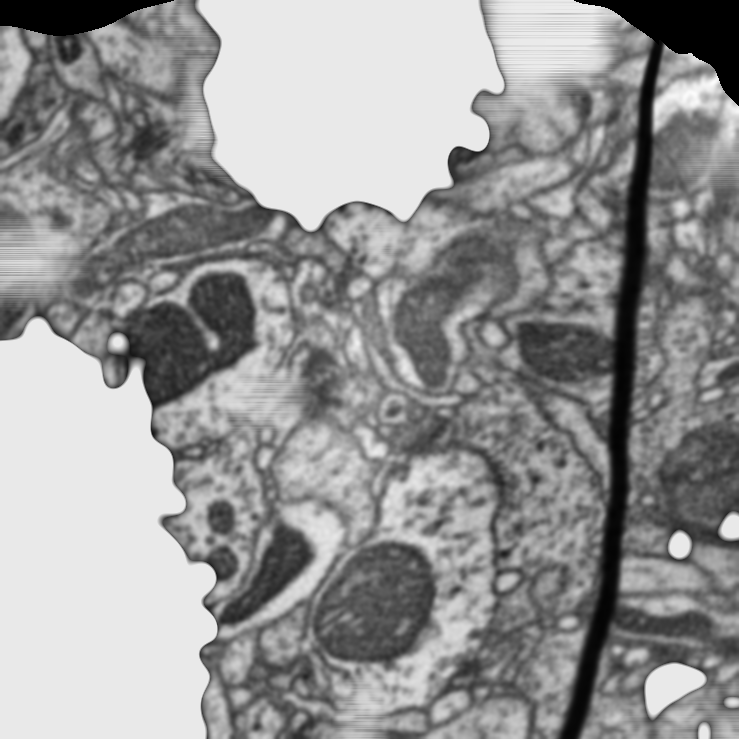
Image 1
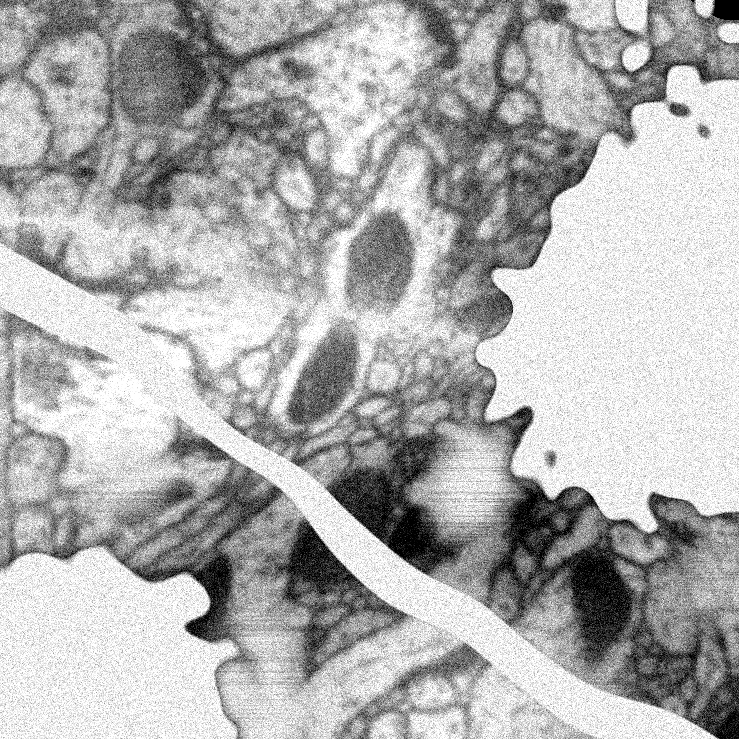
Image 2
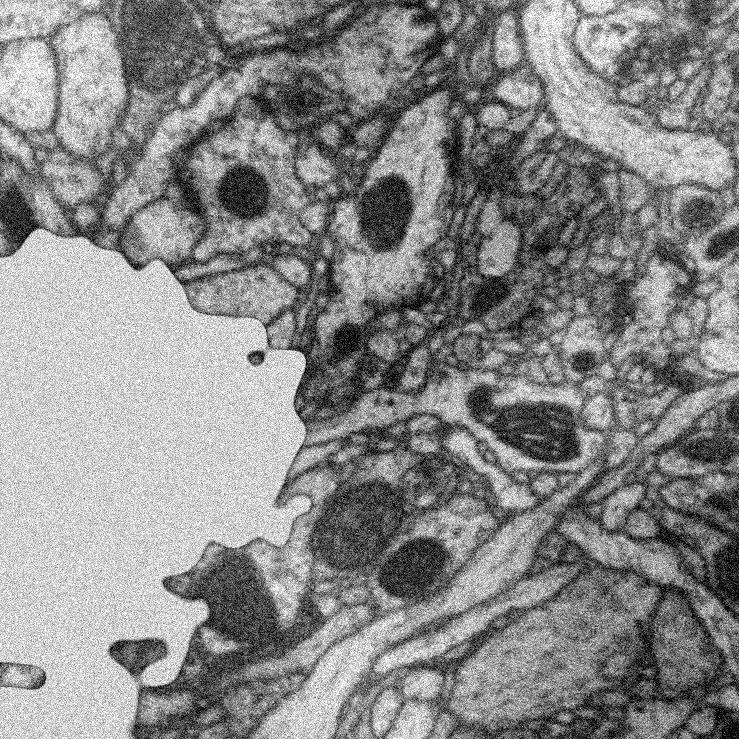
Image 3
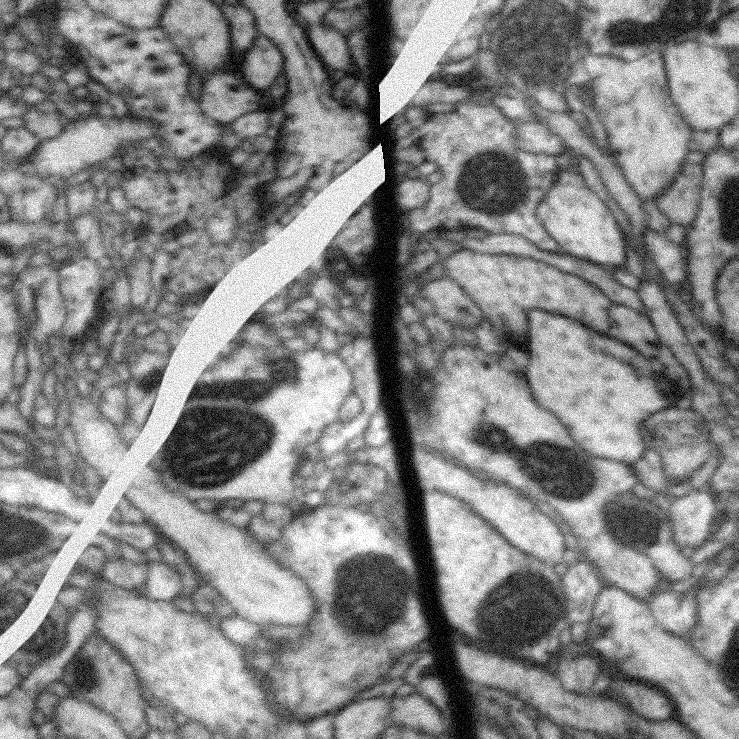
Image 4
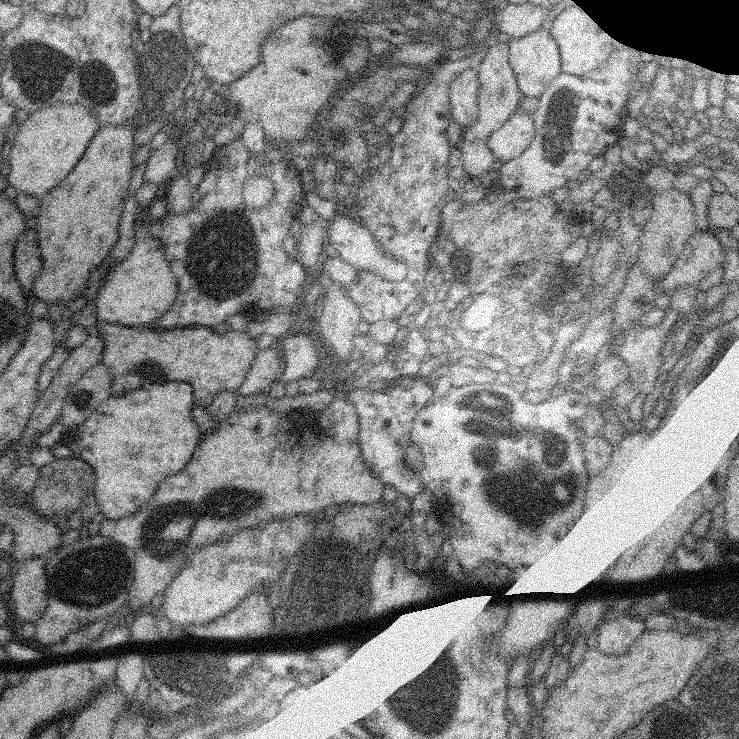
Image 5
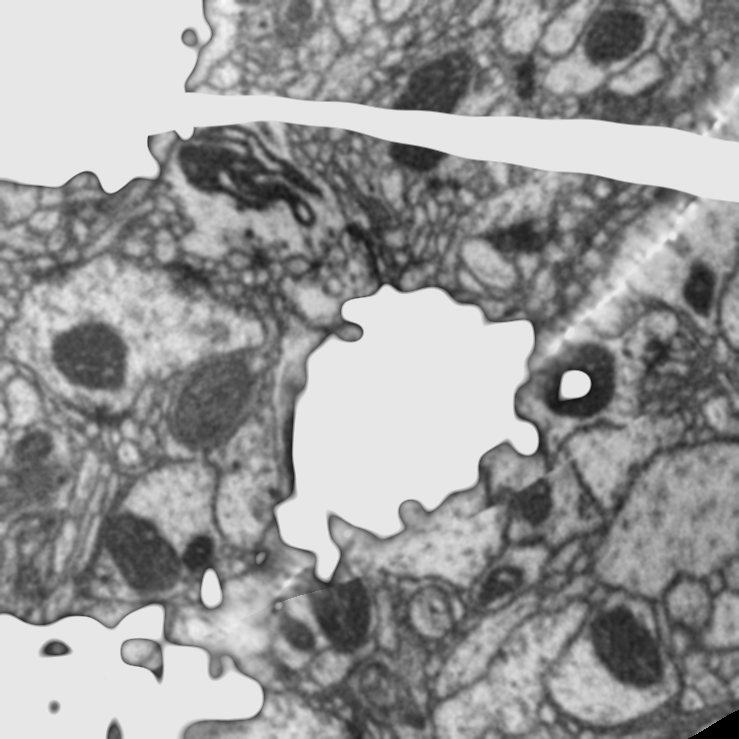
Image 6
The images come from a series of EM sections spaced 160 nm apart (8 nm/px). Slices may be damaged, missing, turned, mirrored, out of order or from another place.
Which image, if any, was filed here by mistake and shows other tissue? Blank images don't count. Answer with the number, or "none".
1

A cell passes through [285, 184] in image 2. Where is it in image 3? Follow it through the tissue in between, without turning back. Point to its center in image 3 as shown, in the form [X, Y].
[312, 167]

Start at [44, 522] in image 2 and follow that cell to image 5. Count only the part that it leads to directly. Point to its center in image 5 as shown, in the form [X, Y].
[29, 588]

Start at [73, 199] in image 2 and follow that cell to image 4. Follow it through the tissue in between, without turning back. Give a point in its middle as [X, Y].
[679, 204]

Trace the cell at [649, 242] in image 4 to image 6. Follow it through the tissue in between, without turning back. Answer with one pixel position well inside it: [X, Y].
[504, 704]

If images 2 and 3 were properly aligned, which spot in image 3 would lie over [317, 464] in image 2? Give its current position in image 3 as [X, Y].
[319, 466]

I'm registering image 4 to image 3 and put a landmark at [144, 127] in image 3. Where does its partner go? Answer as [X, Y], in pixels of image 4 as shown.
[588, 128]

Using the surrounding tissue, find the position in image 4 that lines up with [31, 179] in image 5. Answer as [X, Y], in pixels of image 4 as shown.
[710, 111]

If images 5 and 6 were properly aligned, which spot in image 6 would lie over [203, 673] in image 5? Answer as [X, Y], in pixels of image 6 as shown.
[136, 537]

